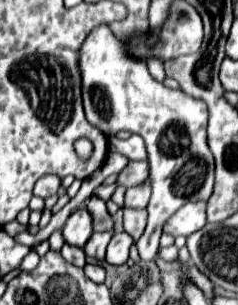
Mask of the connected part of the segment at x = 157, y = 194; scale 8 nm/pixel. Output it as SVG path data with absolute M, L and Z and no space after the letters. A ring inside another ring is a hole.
M100 25L88 35L84 47L80 51L80 69L82 69L82 99L84 111L92 125L100 127L106 135L114 135L118 131L130 131L144 139L150 163L150 185L152 185L152 199L148 203L148 225L140 241L136 243L140 259L152 261L158 253L158 241L162 235L162 225L168 217L172 217L184 203L188 201L208 201L214 187L214 159L208 151L206 143L206 123L208 123L208 109L200 99L184 95L180 89L168 89L164 83L152 79L146 69L144 61L138 61L124 51L122 41L118 41L106 25Z

